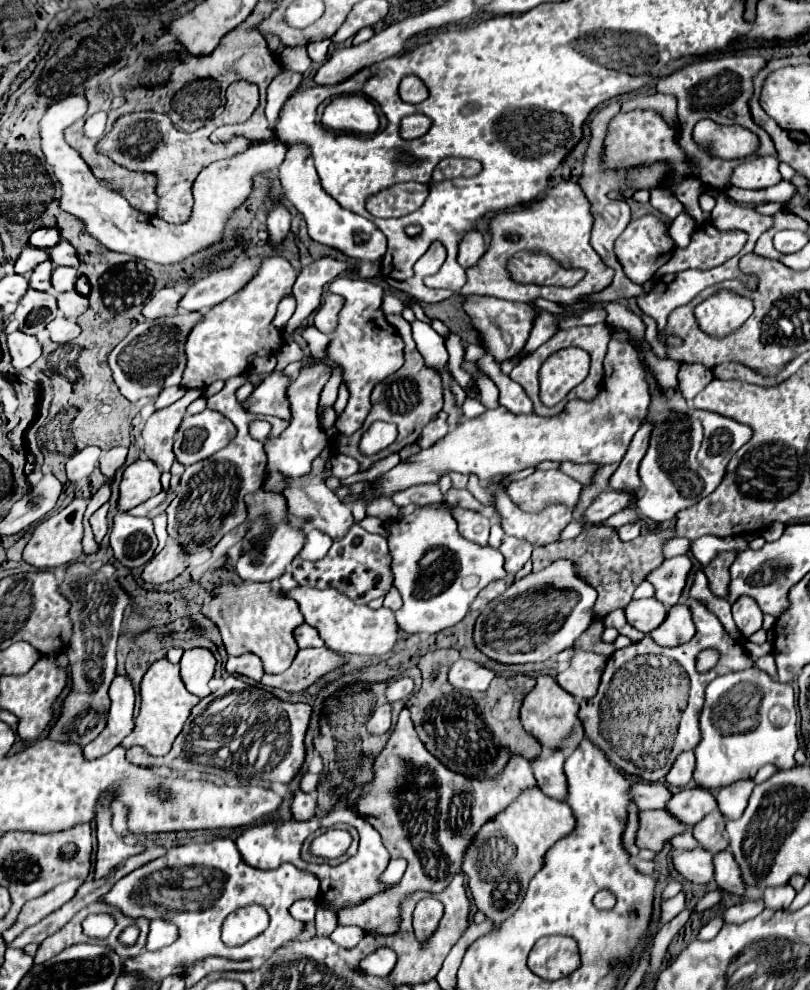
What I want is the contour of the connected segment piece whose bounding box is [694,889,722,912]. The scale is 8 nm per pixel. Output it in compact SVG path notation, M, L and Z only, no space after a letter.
M716 889L712 892L706 894L696 905L694 912L702 912L707 908L716 905L722 897L722 892L719 889Z

